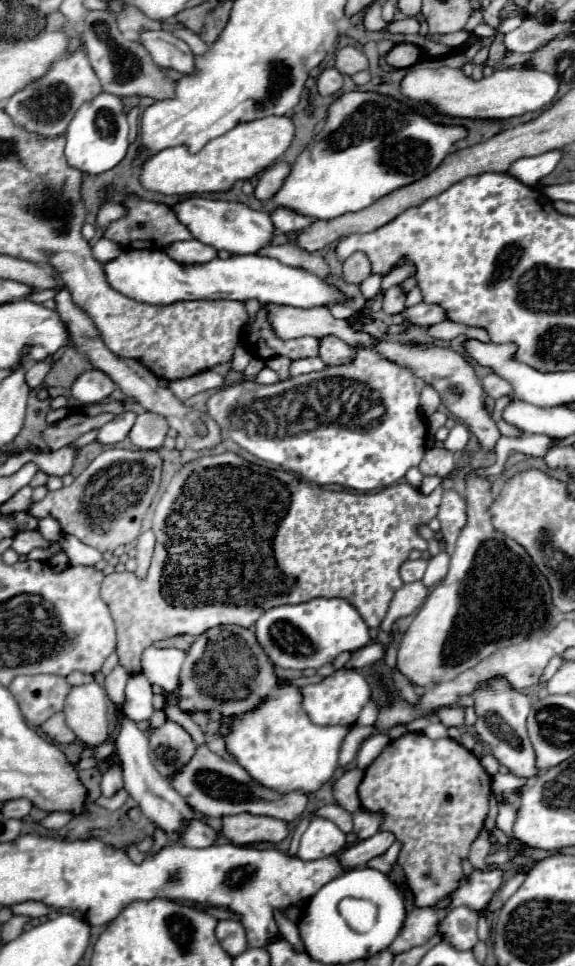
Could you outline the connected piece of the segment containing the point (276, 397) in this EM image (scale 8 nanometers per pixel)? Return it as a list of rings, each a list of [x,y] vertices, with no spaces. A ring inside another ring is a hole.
[[[358,349],[356,359],[352,359],[352,363],[344,363],[344,367],[328,365],[322,371],[312,371],[306,375],[290,377],[290,379],[278,381],[274,385],[256,385],[254,381],[244,381],[240,385],[226,387],[208,399],[208,415],[228,433],[228,437],[234,443],[238,443],[242,449],[246,449],[248,453],[256,455],[262,461],[282,465],[286,471],[294,471],[294,473],[302,475],[306,481],[312,481],[316,485],[342,485],[346,489],[356,489],[356,491],[374,491],[374,489],[384,489],[384,487],[400,481],[410,467],[420,465],[420,461],[426,453],[428,427],[426,427],[424,417],[420,415],[420,405],[418,405],[422,387],[424,387],[424,381],[416,379],[416,375],[412,375],[412,371],[408,371],[408,367],[400,367],[398,363],[392,363],[392,361],[384,359],[382,355],[376,355],[370,349]]]

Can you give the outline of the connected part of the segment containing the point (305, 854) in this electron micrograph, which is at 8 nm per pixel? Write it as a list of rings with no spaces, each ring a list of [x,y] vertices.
[[[314,817],[300,839],[298,857],[302,861],[324,859],[340,853],[344,847],[346,847],[346,835],[332,821]]]

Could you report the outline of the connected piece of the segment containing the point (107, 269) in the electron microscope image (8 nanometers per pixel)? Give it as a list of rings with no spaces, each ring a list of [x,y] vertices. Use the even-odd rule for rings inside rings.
[[[126,249],[118,257],[104,263],[104,273],[112,289],[130,299],[168,305],[188,299],[256,299],[260,303],[278,303],[292,307],[330,307],[338,299],[338,291],[314,273],[300,267],[286,267],[276,259],[258,255],[234,255],[230,259],[212,259],[208,263],[180,263],[164,251]]]

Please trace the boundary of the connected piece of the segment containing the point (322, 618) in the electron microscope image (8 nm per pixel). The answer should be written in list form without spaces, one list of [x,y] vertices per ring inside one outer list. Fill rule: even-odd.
[[[340,597],[312,599],[300,605],[282,605],[266,611],[256,621],[256,637],[268,657],[284,669],[320,669],[322,665],[334,663],[344,651],[358,651],[370,643],[368,625],[360,613]]]

